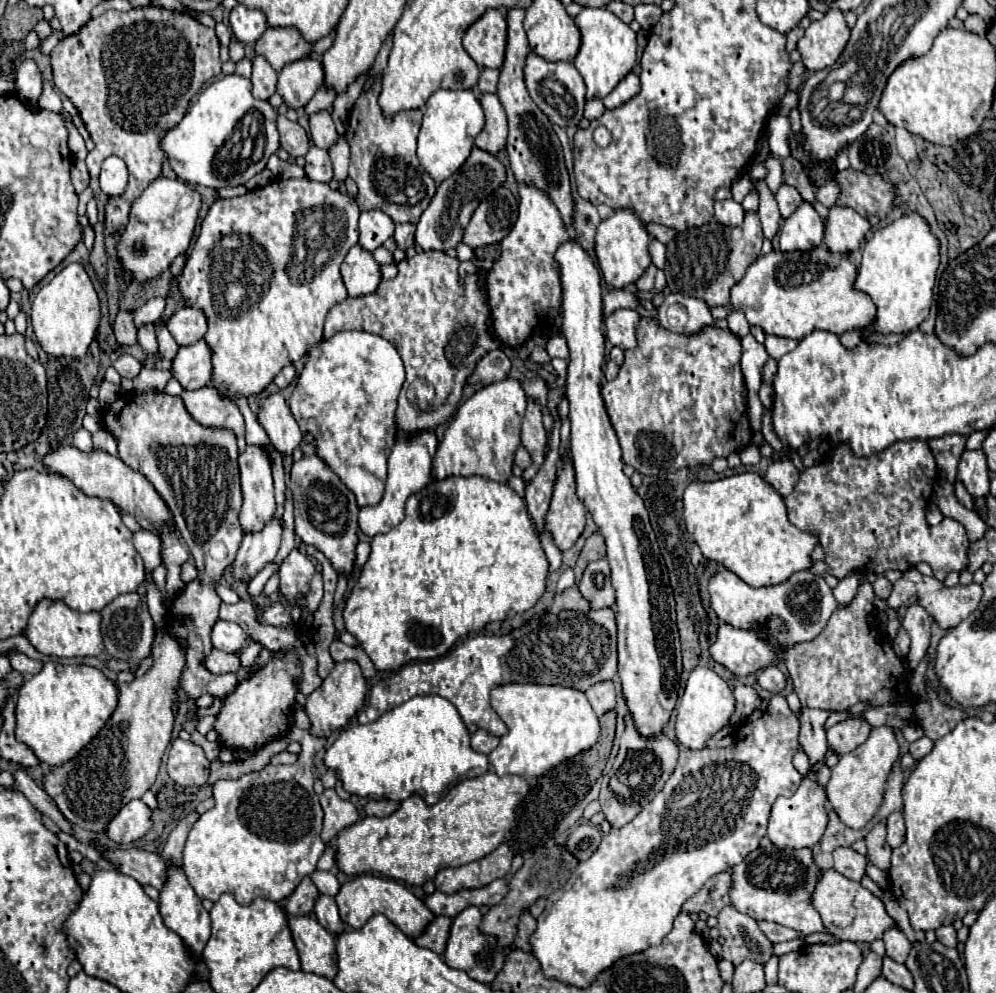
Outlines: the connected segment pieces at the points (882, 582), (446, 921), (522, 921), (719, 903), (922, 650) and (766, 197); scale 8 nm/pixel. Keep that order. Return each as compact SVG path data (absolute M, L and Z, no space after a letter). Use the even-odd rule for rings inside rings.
M877 577L877 581L873 583L873 589L875 589L875 595L881 597L881 599L887 599L889 593L891 593L891 583L885 579L885 577Z
M443 915L435 917L421 935L413 937L413 941L417 945L421 945L421 947L427 947L427 949L443 955L445 941L449 937L449 927L451 927L451 919L449 917L443 917Z
M523 911L519 917L519 927L517 927L517 943L515 947L523 949L523 951L531 951L529 947L529 935L535 931L535 917L529 911Z
M723 871L719 875L713 875L711 879L705 881L705 885L689 897L683 905L683 911L687 913L707 913L717 917L717 913L725 907L731 905L729 897L729 885L731 885L731 871Z
M919 603L909 605L903 613L903 629L911 637L911 649L907 655L907 659L909 659L907 663L913 669L923 659L923 655L927 653L927 647L929 647L929 639L931 639L929 613Z
M759 181L757 189L759 189L759 195L761 195L759 219L761 219L761 225L763 225L763 235L767 239L773 239L775 233L777 233L777 229L779 229L779 221L781 221L781 215L779 215L779 209L777 209L777 201L769 193L765 181Z

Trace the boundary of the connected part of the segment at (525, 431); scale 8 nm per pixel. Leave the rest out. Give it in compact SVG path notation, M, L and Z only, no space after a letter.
M535 399L527 401L527 415L523 419L523 429L521 429L521 445L531 455L531 465L523 473L523 481L529 481L541 467L541 463L545 459L545 447L547 447L547 431L543 427L543 411Z

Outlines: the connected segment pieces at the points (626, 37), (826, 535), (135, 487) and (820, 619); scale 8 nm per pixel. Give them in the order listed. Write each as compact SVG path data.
M585 7L577 17L575 23L581 31L581 49L573 59L573 65L581 73L587 85L587 99L605 99L615 85L633 71L637 65L637 43L635 33L629 29L627 23L623 23L617 15L613 15L607 9L591 9Z
M917 439L917 453L905 453L897 451L897 455L883 455L881 467L875 467L871 457L857 457L849 445L841 443L831 461L825 463L825 467L809 467L801 471L801 477L789 497L785 497L787 511L789 511L789 521L803 529L803 531L813 531L819 535L819 543L827 551L827 565L829 573L835 575L837 579L843 579L851 571L887 571L887 569L899 569L901 563L907 567L915 567L919 561L925 561L931 565L935 577L943 581L951 571L965 571L969 567L967 559L967 547L969 541L965 537L965 529L961 523L953 519L943 519L937 527L929 527L925 521L925 509L931 499L931 491L935 485L937 477L937 467L935 467L935 457L933 451L929 449L927 441Z
M61 445L59 449L43 455L41 465L49 473L57 473L57 475L63 475L65 479L69 479L85 495L113 501L119 509L131 513L139 521L139 525L149 531L153 531L161 521L167 521L171 527L175 527L165 501L157 495L153 485L139 471L129 469L119 457L113 457L101 449L93 449L91 453L83 453L75 445Z
M719 567L717 573L709 579L709 595L711 607L717 617L731 623L733 627L749 629L755 623L763 623L769 615L779 615L785 621L787 629L785 633L779 633L779 637L773 637L773 641L781 647L791 647L795 643L815 639L837 609L831 587L825 583L823 577L817 577L811 571L793 573L785 583L773 587L751 587L729 569Z

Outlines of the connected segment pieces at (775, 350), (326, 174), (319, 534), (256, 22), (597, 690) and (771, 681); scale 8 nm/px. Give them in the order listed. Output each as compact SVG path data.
M765 335L765 349L775 361L781 359L785 353L793 351L795 347L797 347L797 341L793 341L793 339L785 339L785 337L777 337L777 335Z
M315 145L305 155L305 175L313 181L329 183L333 179L333 165L329 159L329 153L325 149L317 149Z
M317 455L303 457L301 461L293 463L289 489L295 501L295 535L299 535L303 543L321 551L339 575L351 577L355 569L355 547L359 543L359 507L355 503L355 495Z
M237 5L231 11L229 23L231 23L231 29L233 29L235 37L245 45L253 45L267 29L265 13L259 11L259 9L245 7L245 5Z
M601 681L597 685L591 685L587 691L587 699L593 707L593 711L601 717L603 713L611 711L617 703L617 691L615 691L615 685L613 681Z
M769 665L769 667L765 667L761 671L761 675L757 677L757 683L763 689L771 691L771 693L781 693L785 689L785 685L787 685L787 679L785 679L785 673L779 667Z

